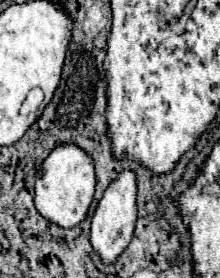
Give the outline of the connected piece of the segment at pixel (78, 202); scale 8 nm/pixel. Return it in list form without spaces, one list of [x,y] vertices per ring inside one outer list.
[[[58,144],[42,164],[40,176],[36,180],[34,204],[38,212],[50,222],[64,228],[72,228],[86,218],[90,202],[94,198],[94,186],[96,186],[96,172],[92,156],[76,144]]]

